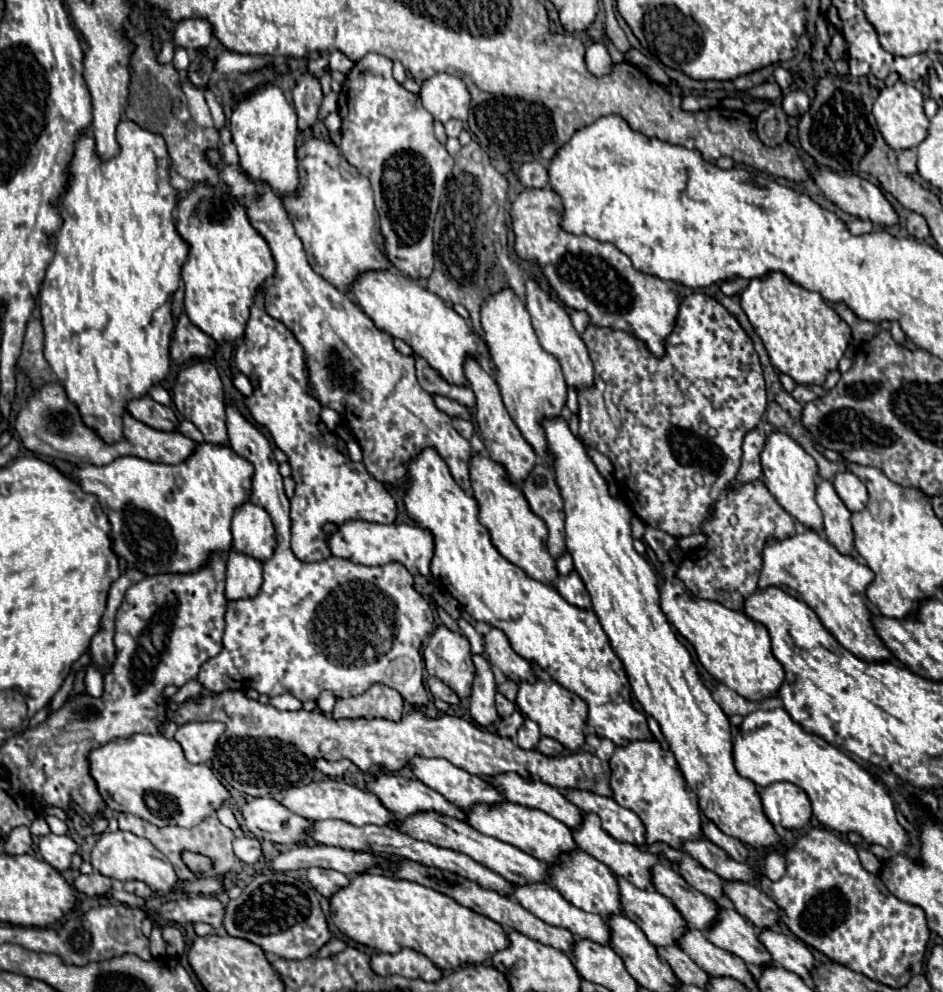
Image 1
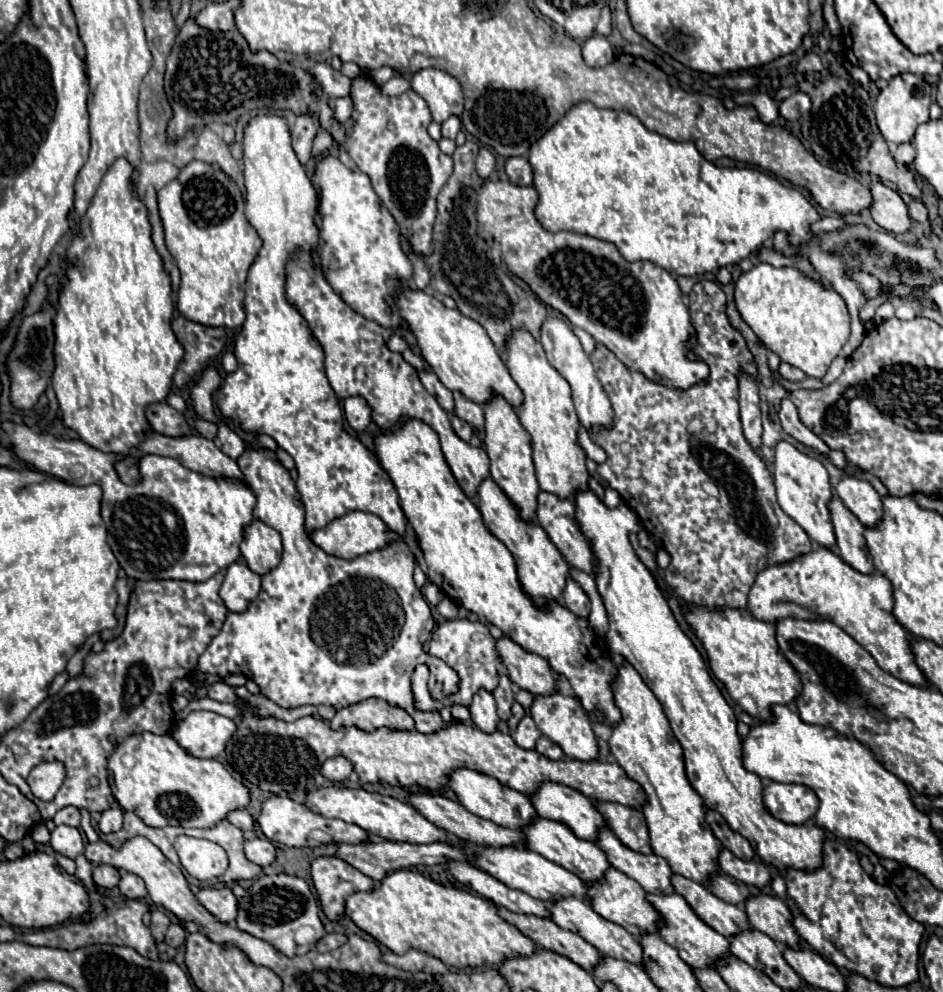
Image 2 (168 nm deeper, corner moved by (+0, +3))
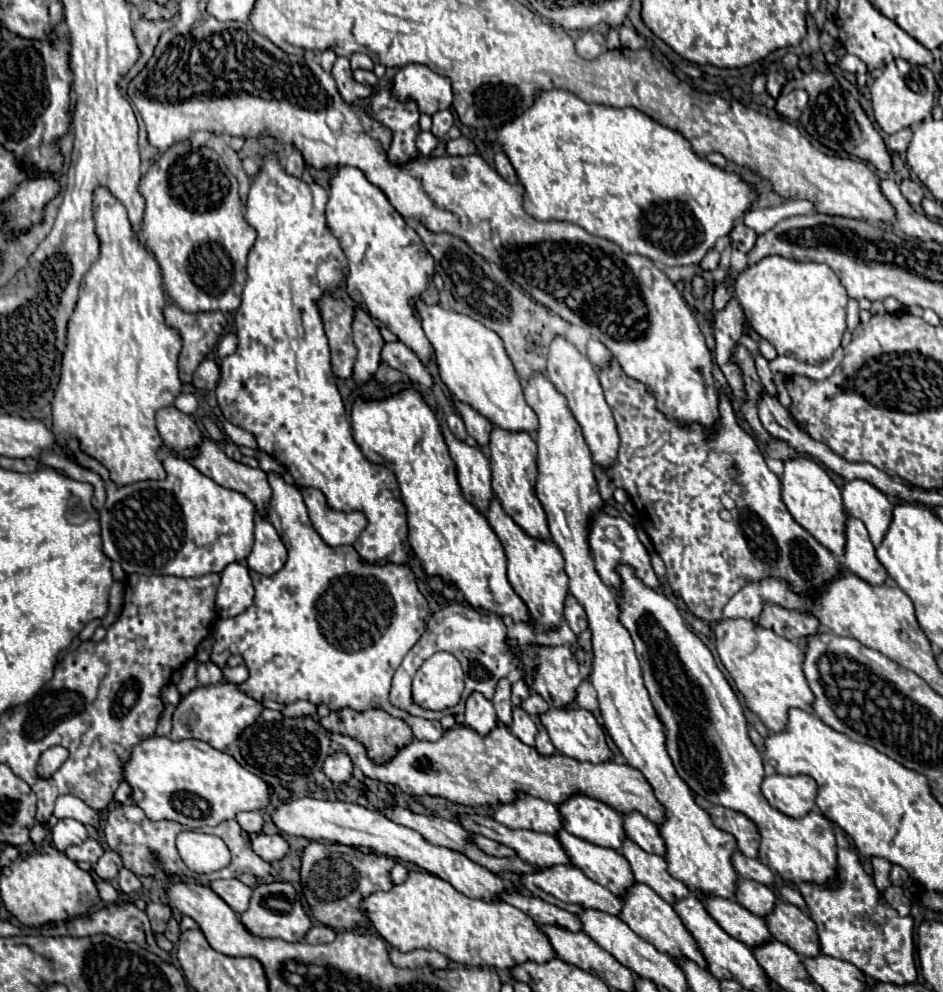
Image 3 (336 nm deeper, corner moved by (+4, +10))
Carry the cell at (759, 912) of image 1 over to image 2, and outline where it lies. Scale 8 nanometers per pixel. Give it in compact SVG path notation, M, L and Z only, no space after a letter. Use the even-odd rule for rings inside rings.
M758 894L746 900L746 914L752 928L764 932L774 942L786 944L788 948L800 948L800 938L792 926L792 912L786 902L778 896Z

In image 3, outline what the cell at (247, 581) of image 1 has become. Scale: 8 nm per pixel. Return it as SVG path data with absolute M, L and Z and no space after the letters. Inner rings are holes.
M230 563L220 573L216 609L220 617L236 617L252 605L254 587L248 575L248 567L242 563Z

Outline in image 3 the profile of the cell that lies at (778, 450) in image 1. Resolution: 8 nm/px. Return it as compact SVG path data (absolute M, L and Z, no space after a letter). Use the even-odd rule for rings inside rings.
M796 457L784 461L784 473L780 477L782 483L782 501L788 507L790 515L798 525L802 525L818 543L822 543L834 555L844 553L844 505L840 501L840 489L828 477L828 473L808 457Z

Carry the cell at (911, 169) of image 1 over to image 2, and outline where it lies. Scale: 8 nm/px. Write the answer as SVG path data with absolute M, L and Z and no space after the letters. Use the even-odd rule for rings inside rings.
M908 142L908 144L898 144L898 146L896 146L894 160L896 160L898 164L906 164L906 166L910 166L912 160L914 160L914 156L916 156L916 152L914 152L914 146L912 146L910 142Z

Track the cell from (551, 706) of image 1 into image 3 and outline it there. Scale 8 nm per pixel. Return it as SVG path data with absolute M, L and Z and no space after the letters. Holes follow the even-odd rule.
M576 701L568 703L568 707L548 709L546 713L540 715L540 721L546 727L546 731L548 731L550 739L552 739L552 743L554 743L554 747L562 755L578 759L578 761L590 761L590 763L602 763L602 761L612 759L612 751L606 745L606 737L604 737L602 727L596 723L594 715L590 711L578 707Z

